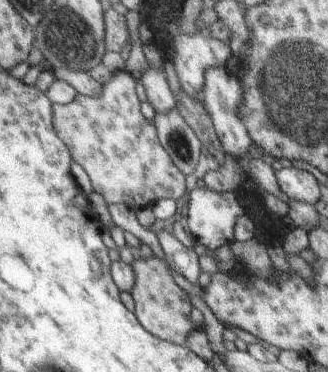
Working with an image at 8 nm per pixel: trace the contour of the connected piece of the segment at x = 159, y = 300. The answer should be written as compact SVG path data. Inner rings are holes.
M152 255L150 258L134 257L131 263L136 274L136 283L129 294L133 301L134 313L146 332L169 343L185 345L186 334L190 332L190 302L188 296L176 286L168 272L166 262Z

